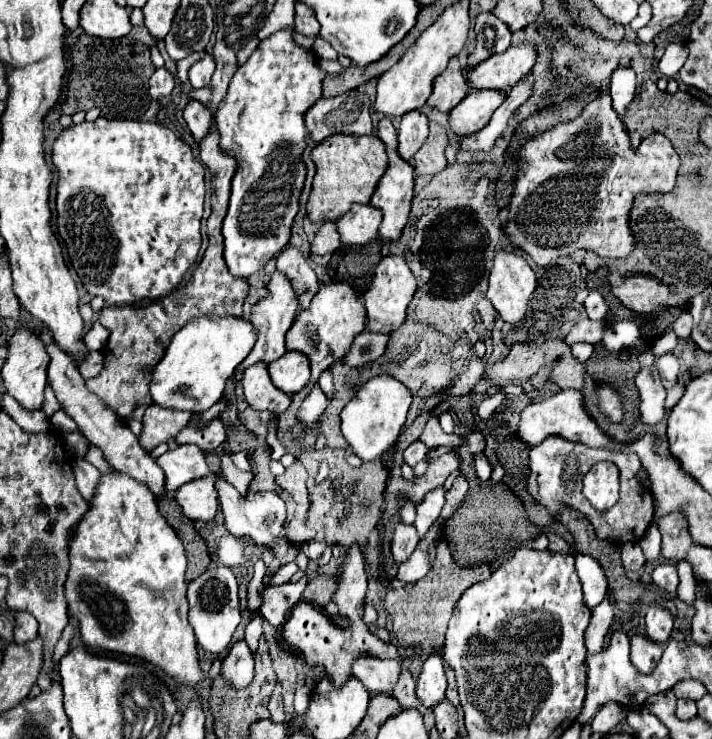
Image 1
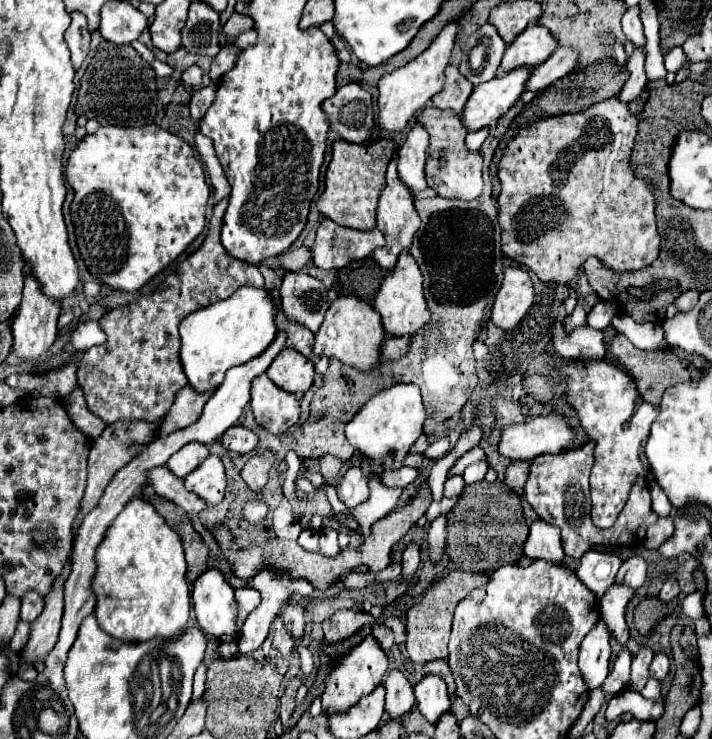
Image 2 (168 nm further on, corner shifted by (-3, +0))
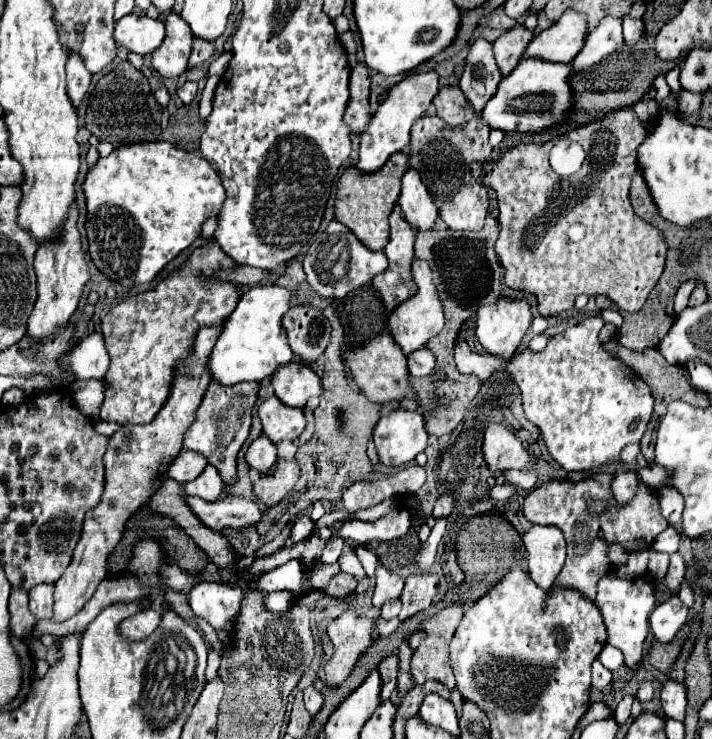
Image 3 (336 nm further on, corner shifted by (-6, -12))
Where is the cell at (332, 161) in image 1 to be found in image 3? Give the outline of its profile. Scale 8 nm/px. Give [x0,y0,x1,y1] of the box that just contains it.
[336,152,408,250]

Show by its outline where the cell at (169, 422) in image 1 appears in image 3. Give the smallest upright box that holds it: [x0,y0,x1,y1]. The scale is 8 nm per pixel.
[184,380,260,486]

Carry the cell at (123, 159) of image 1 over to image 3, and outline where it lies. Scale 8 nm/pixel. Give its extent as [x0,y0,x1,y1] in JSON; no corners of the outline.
[84,142,226,286]

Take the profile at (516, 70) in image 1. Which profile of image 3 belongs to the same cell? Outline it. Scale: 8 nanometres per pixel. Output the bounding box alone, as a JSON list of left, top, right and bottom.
[526,10,588,62]

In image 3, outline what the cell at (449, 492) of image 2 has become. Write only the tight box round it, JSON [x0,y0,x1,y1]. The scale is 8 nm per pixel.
[432,496,456,518]

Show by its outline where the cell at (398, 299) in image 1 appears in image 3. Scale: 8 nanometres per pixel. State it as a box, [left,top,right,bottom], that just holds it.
[388,260,444,356]

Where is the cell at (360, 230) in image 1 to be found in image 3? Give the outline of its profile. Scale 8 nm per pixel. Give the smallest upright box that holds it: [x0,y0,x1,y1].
[304,220,388,298]

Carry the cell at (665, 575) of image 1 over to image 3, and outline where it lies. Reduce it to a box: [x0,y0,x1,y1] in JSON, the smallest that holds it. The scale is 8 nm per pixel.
[650,596,688,644]

